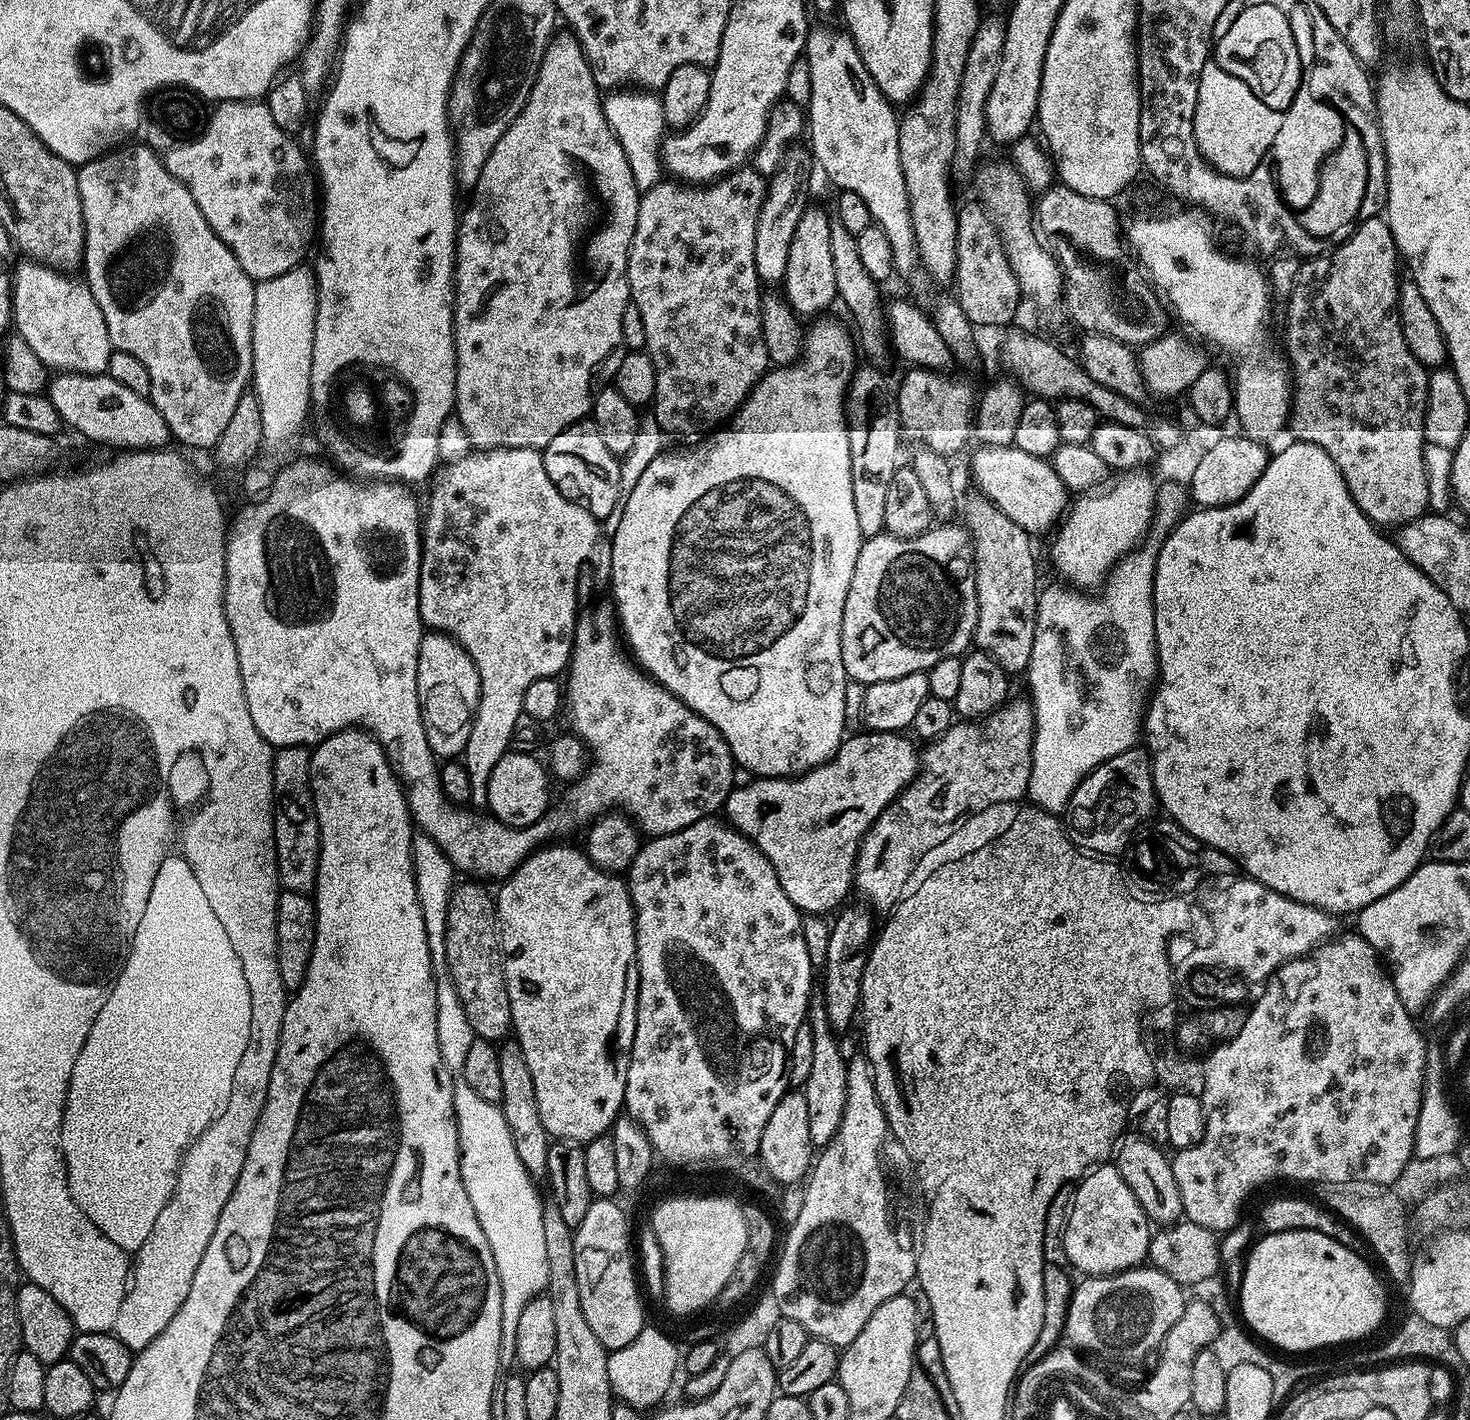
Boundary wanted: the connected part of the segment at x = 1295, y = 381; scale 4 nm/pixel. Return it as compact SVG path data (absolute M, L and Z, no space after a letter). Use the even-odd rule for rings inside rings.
M1373 218L1371 220L1365 220L1363 222L1357 223L1355 227L1351 229L1343 237L1340 244L1337 244L1335 248L1329 248L1328 251L1320 253L1319 256L1313 256L1311 258L1305 259L1300 265L1298 270L1296 284L1293 287L1291 294L1289 294L1286 307L1288 307L1288 321L1284 324L1284 340L1288 343L1288 352L1286 348L1286 359L1290 365L1290 375L1292 378L1292 411L1288 414L1287 427L1292 428L1293 437L1296 440L1301 440L1302 442L1310 442L1314 446L1322 446L1322 450L1326 450L1326 454L1330 454L1330 458L1334 458L1334 466L1338 466L1338 470L1342 470L1344 475L1344 481L1346 486L1350 490L1350 494L1354 498L1356 505L1364 511L1364 515L1369 516L1372 519L1373 524L1379 526L1381 529L1398 530L1403 524L1409 524L1414 522L1418 517L1425 515L1429 511L1428 507L1428 479L1426 478L1426 466L1424 465L1424 408L1427 406L1427 392L1428 392L1428 382L1430 379L1430 372L1427 367L1424 366L1422 362L1414 356L1414 354L1408 349L1406 344L1406 338L1403 337L1402 326L1400 325L1400 320L1397 316L1397 289L1398 289L1398 277L1396 278L1396 260L1398 264L1398 253L1396 251L1396 243L1394 238L1390 234L1390 226L1387 222L1381 222L1379 224L1379 219Z

